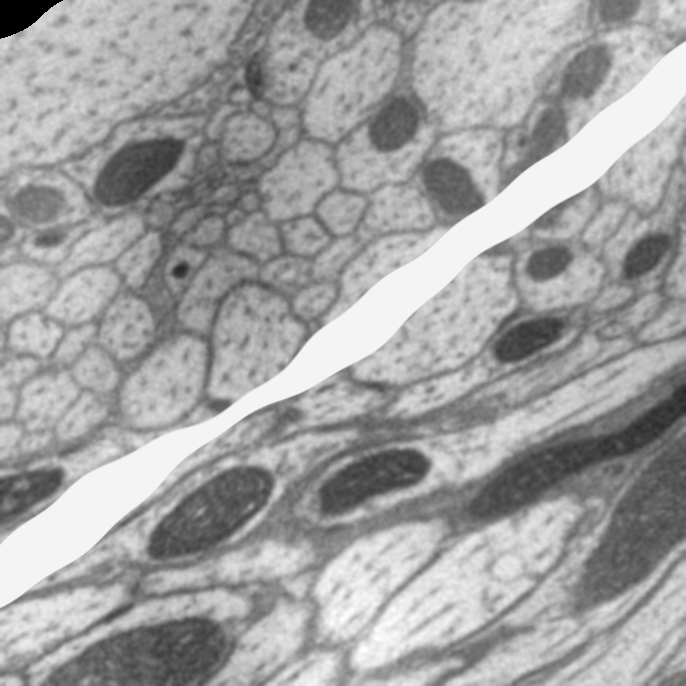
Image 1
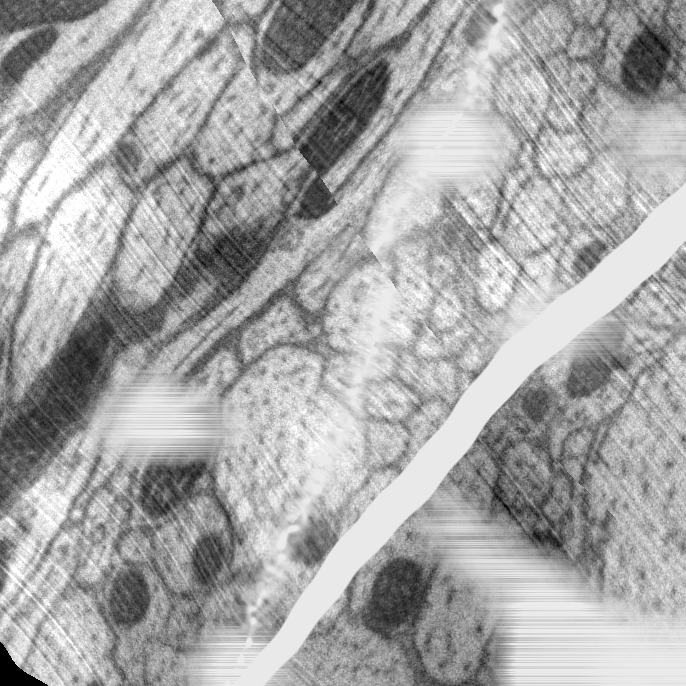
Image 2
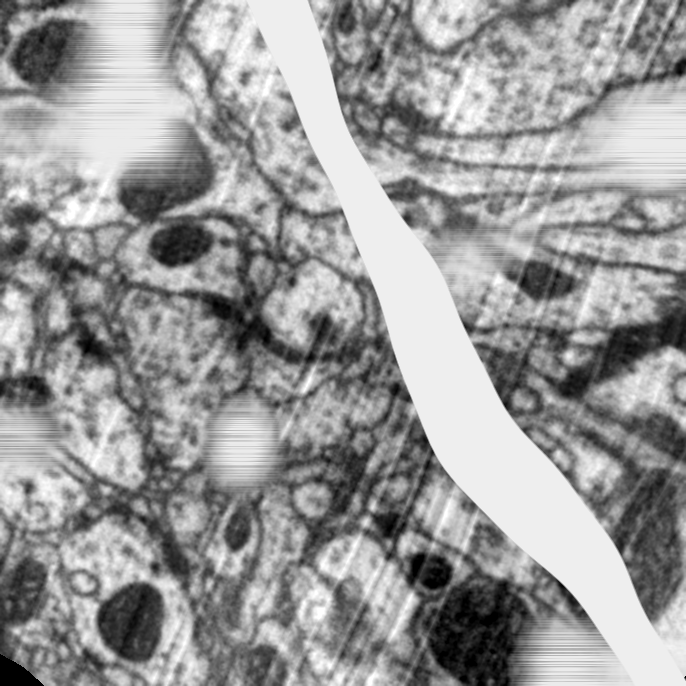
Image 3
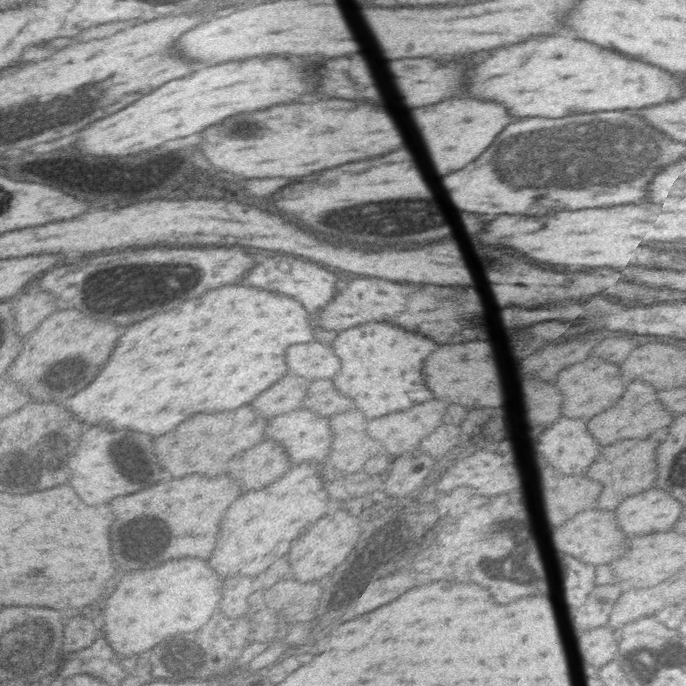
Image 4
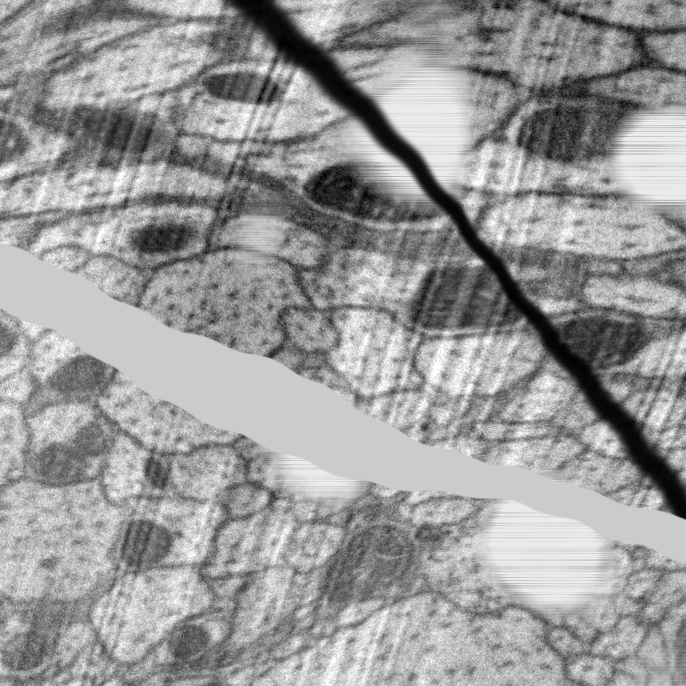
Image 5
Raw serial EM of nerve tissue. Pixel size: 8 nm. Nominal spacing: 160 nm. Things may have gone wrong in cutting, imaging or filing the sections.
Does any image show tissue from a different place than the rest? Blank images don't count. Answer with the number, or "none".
3

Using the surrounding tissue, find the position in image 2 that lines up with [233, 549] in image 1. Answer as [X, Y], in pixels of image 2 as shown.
[303, 122]

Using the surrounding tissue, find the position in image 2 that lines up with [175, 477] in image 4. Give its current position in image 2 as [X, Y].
[343, 523]

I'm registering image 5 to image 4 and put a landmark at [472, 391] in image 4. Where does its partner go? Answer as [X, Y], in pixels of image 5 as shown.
[479, 380]

